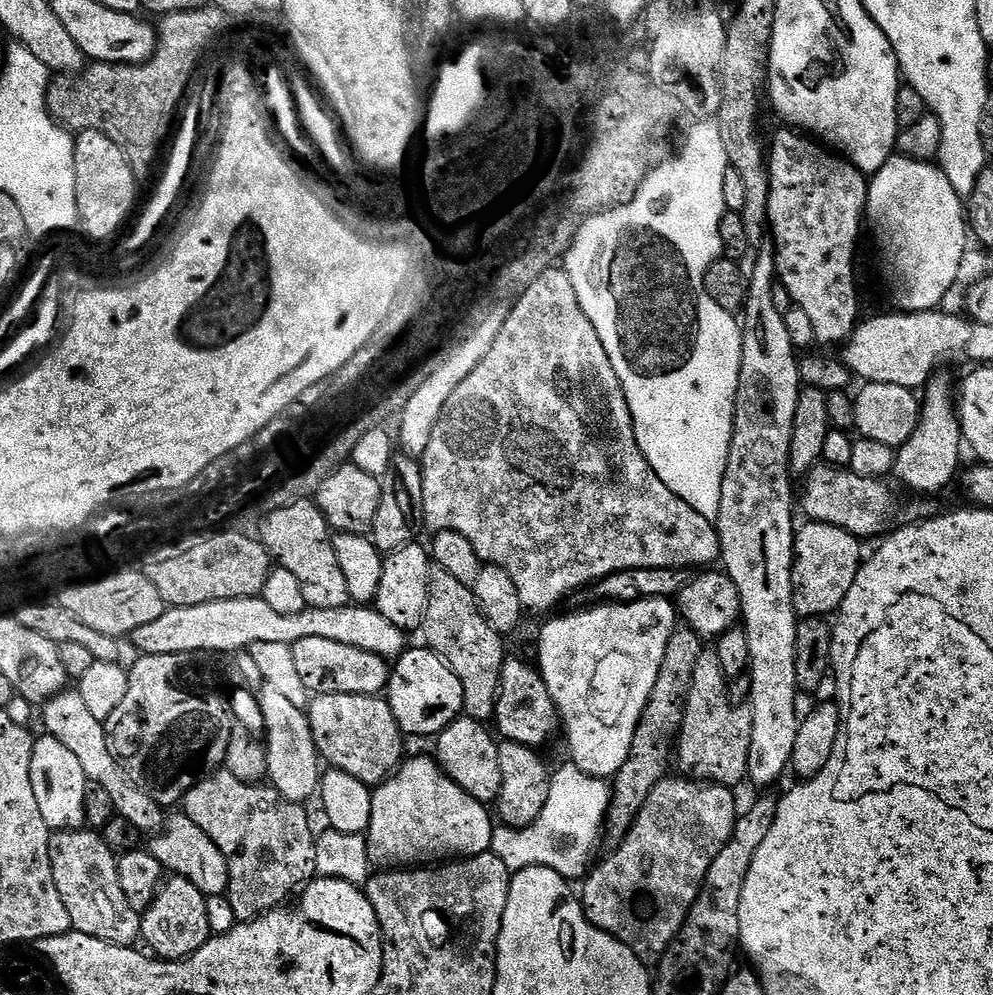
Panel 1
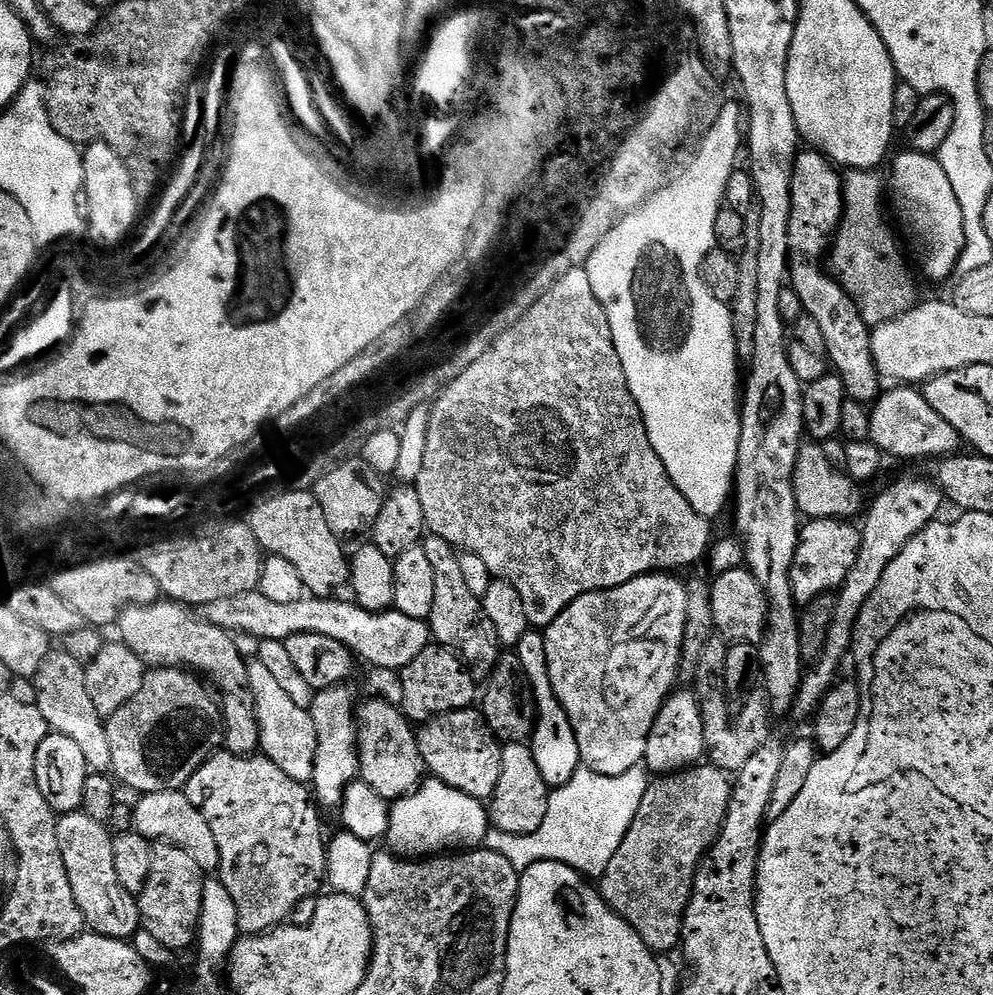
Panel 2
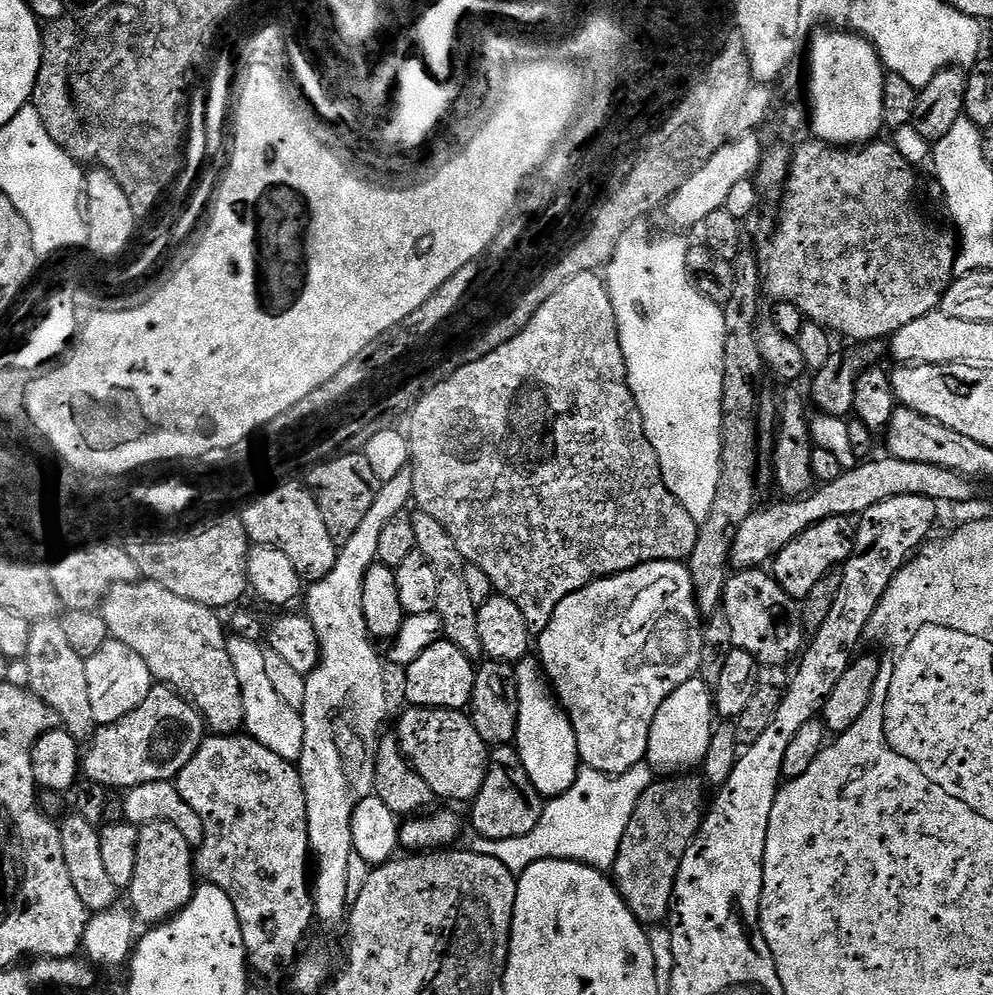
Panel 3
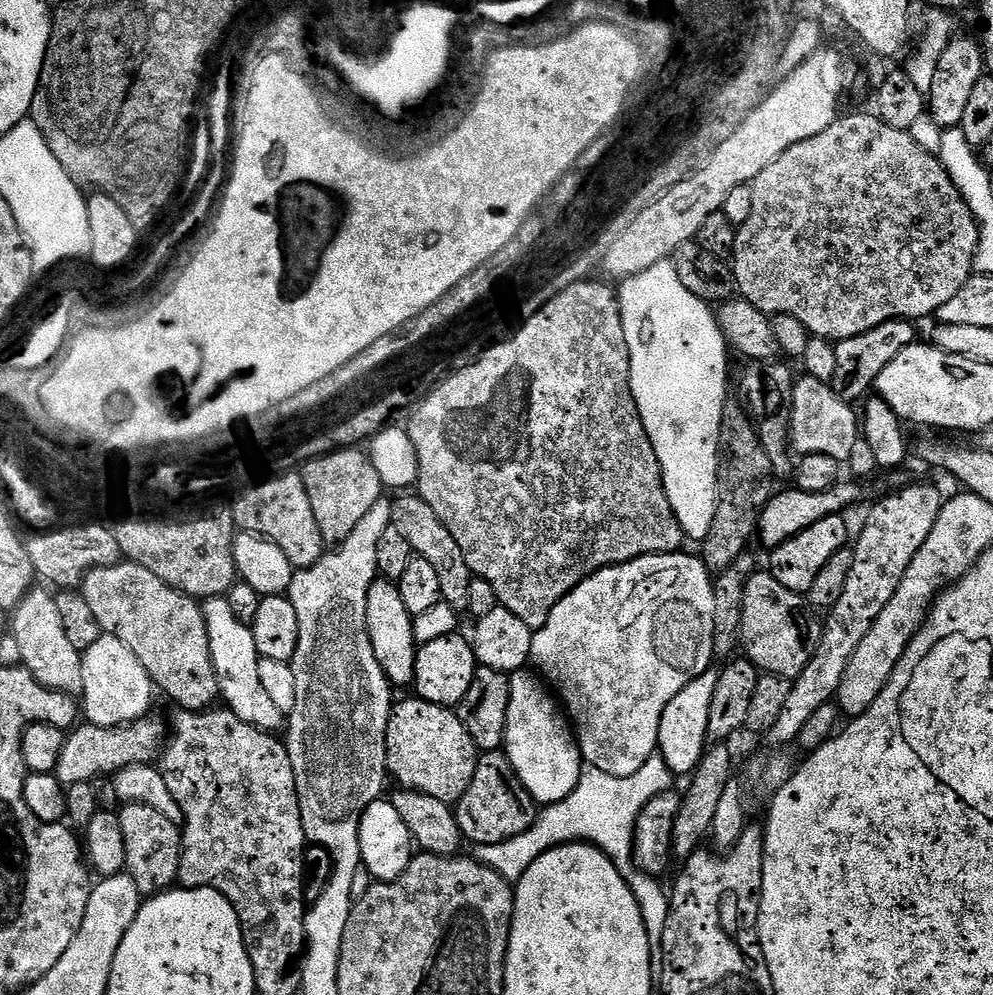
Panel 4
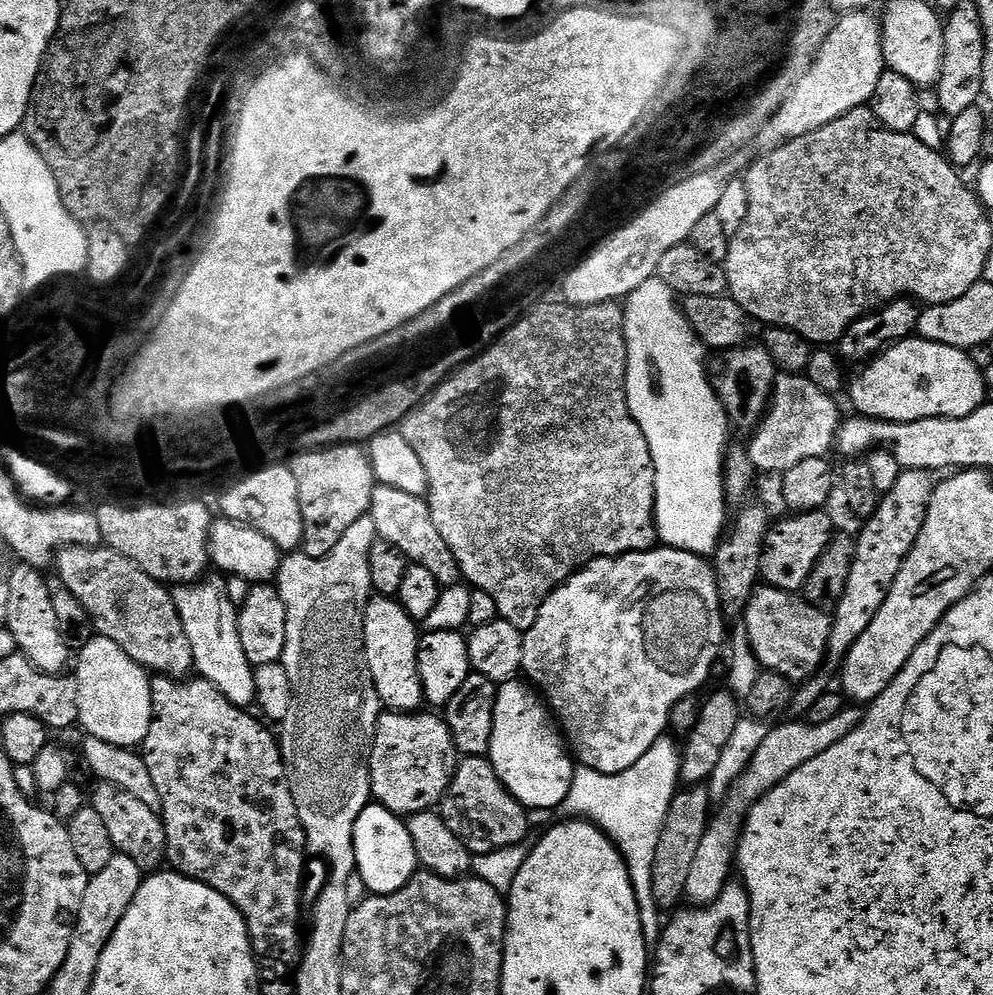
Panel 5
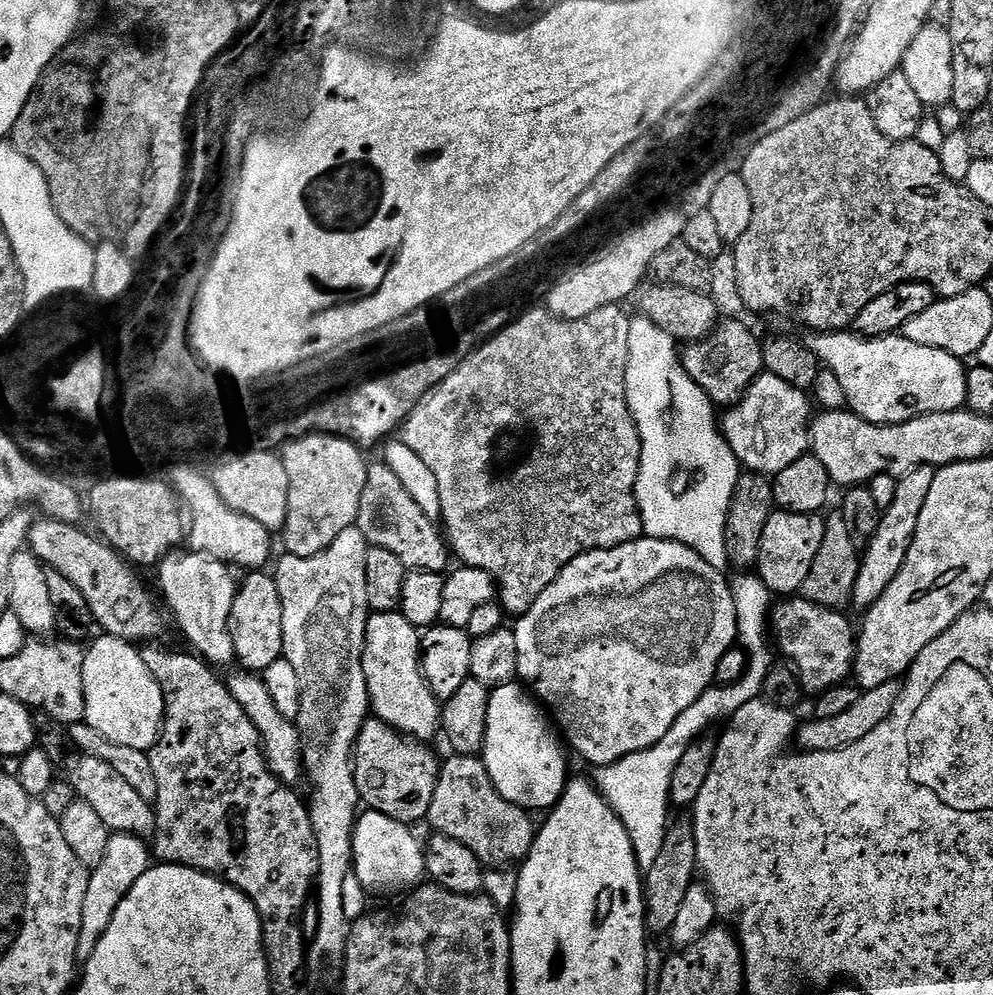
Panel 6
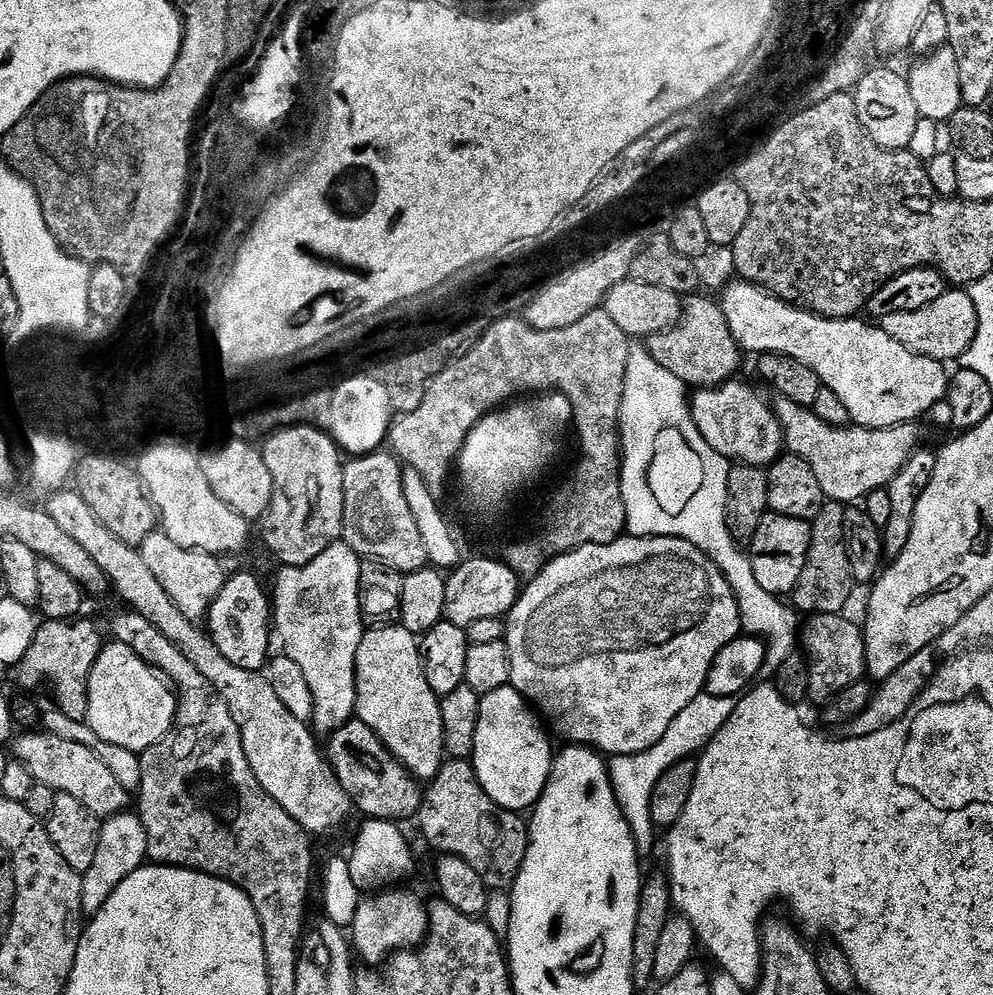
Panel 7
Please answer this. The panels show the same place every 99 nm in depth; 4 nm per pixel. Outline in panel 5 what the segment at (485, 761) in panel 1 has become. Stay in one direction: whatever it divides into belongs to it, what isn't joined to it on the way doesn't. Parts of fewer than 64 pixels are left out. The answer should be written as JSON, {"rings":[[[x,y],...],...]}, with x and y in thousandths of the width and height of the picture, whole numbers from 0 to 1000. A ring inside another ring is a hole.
{"rings":[[[384,715],[377,738],[371,773],[375,804],[404,822],[412,822],[438,813],[451,796],[459,777],[461,757],[450,723],[443,724],[434,715]]]}

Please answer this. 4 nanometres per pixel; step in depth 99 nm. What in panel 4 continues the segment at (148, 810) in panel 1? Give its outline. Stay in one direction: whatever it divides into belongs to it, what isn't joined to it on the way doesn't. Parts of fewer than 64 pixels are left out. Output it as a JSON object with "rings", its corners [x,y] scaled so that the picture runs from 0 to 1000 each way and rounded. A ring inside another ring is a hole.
{"rings":[[[33,590],[16,608],[11,616],[13,619],[10,637],[14,645],[18,645],[18,654],[22,657],[20,667],[28,672],[37,686],[55,695],[73,697],[81,690],[83,656],[75,649],[70,649],[70,645],[66,642],[65,634],[62,633],[60,609],[55,602],[52,604],[53,596],[43,590],[40,591]]]}

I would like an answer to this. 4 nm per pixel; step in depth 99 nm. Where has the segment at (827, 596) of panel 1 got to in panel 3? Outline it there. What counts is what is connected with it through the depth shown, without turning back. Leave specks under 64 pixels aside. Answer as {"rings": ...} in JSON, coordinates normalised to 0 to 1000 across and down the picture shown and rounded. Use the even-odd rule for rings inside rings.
{"rings":[[[832,521],[832,525],[824,525],[816,529],[816,533],[808,533],[800,545],[796,545],[776,564],[775,578],[778,583],[788,589],[790,596],[803,605],[812,601],[816,593],[820,593],[820,588],[828,585],[828,581],[835,575],[845,572],[858,555],[858,545],[860,542],[853,526],[844,521]]]}

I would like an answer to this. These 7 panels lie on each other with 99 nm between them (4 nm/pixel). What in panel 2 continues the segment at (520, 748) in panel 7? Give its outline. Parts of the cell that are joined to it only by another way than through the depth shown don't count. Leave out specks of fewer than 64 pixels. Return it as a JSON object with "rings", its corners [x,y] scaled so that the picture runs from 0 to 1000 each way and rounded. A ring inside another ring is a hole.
{"rings":[[[533,633],[529,635],[527,641],[523,643],[523,645],[518,648],[518,655],[520,655],[520,659],[522,662],[524,662],[524,671],[523,674],[526,676],[528,674],[528,679],[530,682],[532,682],[532,687],[534,690],[536,690],[536,695],[538,698],[540,698],[540,716],[538,712],[538,731],[536,733],[536,739],[534,741],[534,751],[536,754],[536,761],[538,762],[538,766],[542,770],[542,778],[546,780],[548,785],[552,787],[553,793],[559,794],[561,792],[566,791],[570,786],[574,786],[574,782],[582,775],[584,771],[586,771],[584,767],[584,755],[581,752],[581,746],[580,743],[578,742],[578,736],[576,734],[576,731],[574,730],[574,724],[572,722],[572,719],[568,714],[566,714],[566,710],[562,706],[562,702],[558,697],[558,693],[556,692],[556,686],[554,685],[554,679],[552,677],[552,666],[550,665],[550,651],[549,651],[549,645],[548,645],[548,637],[547,634],[544,633]]]}

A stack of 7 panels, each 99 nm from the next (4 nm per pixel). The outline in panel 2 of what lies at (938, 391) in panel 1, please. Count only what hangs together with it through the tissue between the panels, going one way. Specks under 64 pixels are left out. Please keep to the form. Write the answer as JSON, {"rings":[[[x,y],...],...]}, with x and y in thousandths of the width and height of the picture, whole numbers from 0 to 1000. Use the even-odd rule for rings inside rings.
{"rings":[[[910,478],[899,486],[894,486],[882,498],[882,504],[873,508],[869,516],[868,530],[866,531],[866,552],[864,561],[852,581],[852,585],[844,593],[838,612],[838,628],[834,634],[830,655],[825,663],[821,664],[819,675],[811,674],[806,680],[806,688],[802,694],[802,703],[798,705],[797,722],[813,725],[821,721],[822,712],[832,702],[838,688],[843,686],[842,674],[850,663],[850,658],[855,658],[858,649],[858,633],[862,628],[862,621],[876,597],[880,595],[892,569],[924,537],[934,527],[940,526],[947,515],[947,510],[952,510],[953,499],[938,481],[921,482],[918,478]]]}

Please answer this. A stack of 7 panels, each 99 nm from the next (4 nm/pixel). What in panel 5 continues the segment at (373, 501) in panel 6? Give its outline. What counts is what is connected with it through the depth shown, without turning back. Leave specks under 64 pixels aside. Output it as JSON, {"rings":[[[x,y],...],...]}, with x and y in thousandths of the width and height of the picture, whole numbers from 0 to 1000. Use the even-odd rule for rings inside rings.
{"rings":[[[383,486],[375,497],[373,518],[379,525],[382,542],[391,543],[404,551],[414,566],[429,569],[429,573],[433,573],[433,577],[437,577],[437,581],[441,581],[445,589],[464,586],[461,565],[449,545],[445,545],[445,537],[441,537],[433,521],[431,508],[424,499],[409,496],[397,488]]]}

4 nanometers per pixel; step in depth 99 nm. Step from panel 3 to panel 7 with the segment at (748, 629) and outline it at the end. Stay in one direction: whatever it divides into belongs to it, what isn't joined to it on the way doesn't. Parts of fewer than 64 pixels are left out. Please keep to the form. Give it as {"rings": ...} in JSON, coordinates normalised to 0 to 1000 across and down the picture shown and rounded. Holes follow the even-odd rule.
{"rings":[[[819,618],[808,635],[808,651],[817,664],[814,677],[814,699],[817,703],[833,705],[835,699],[865,686],[874,674],[874,653],[865,626],[853,623],[853,618]]]}

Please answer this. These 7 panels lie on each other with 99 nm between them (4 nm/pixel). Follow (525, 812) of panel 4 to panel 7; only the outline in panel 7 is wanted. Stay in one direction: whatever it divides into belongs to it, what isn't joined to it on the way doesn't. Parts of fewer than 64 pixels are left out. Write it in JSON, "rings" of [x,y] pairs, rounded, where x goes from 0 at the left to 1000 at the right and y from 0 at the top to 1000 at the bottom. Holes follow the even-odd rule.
{"rings":[[[452,763],[439,783],[430,789],[421,827],[428,842],[440,852],[440,857],[451,857],[467,863],[484,879],[492,893],[512,894],[520,887],[520,879],[524,877],[532,853],[532,830],[529,821],[497,807],[493,798],[489,798],[489,794],[481,786],[479,774],[471,764]]]}

